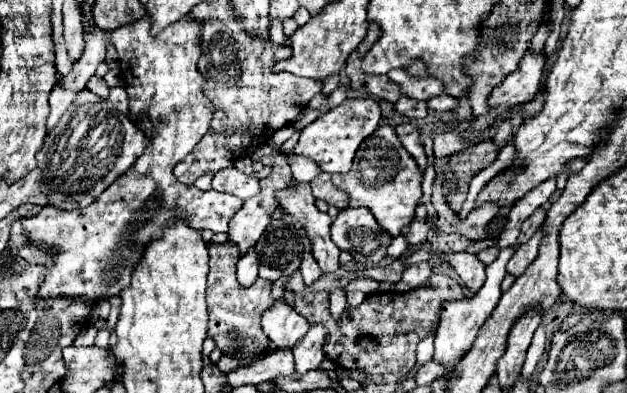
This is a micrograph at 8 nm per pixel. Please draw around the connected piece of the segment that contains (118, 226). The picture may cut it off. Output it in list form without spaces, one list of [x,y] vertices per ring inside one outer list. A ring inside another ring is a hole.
[[[145,16],[137,22],[131,22],[127,26],[113,30],[111,40],[119,54],[117,64],[123,76],[123,86],[129,94],[129,110],[133,116],[139,116],[139,118],[143,114],[149,114],[151,122],[155,124],[155,136],[151,138],[145,152],[137,158],[137,162],[123,176],[119,176],[111,184],[111,188],[107,188],[107,192],[99,196],[99,200],[95,200],[87,208],[67,212],[67,210],[45,206],[37,216],[21,220],[23,234],[27,236],[29,244],[45,246],[57,252],[53,266],[49,268],[43,284],[39,286],[37,298],[49,300],[49,298],[59,298],[59,296],[71,296],[71,298],[79,298],[95,306],[101,300],[119,296],[121,290],[127,288],[127,284],[131,284],[131,274],[135,272],[135,264],[139,264],[139,260],[143,258],[147,244],[161,236],[163,226],[171,226],[175,218],[185,218],[191,222],[191,228],[195,230],[207,228],[211,232],[227,232],[229,220],[243,206],[243,200],[231,194],[221,194],[215,190],[203,192],[197,188],[189,188],[173,176],[173,166],[177,164],[177,160],[183,160],[195,148],[195,144],[209,130],[209,124],[213,118],[213,106],[201,92],[203,76],[197,70],[197,60],[201,56],[199,52],[201,24],[185,16],[185,20],[179,20],[167,26],[157,36],[151,36],[149,28],[151,28],[151,22]],[[177,210],[181,210],[185,216],[177,216]]]

